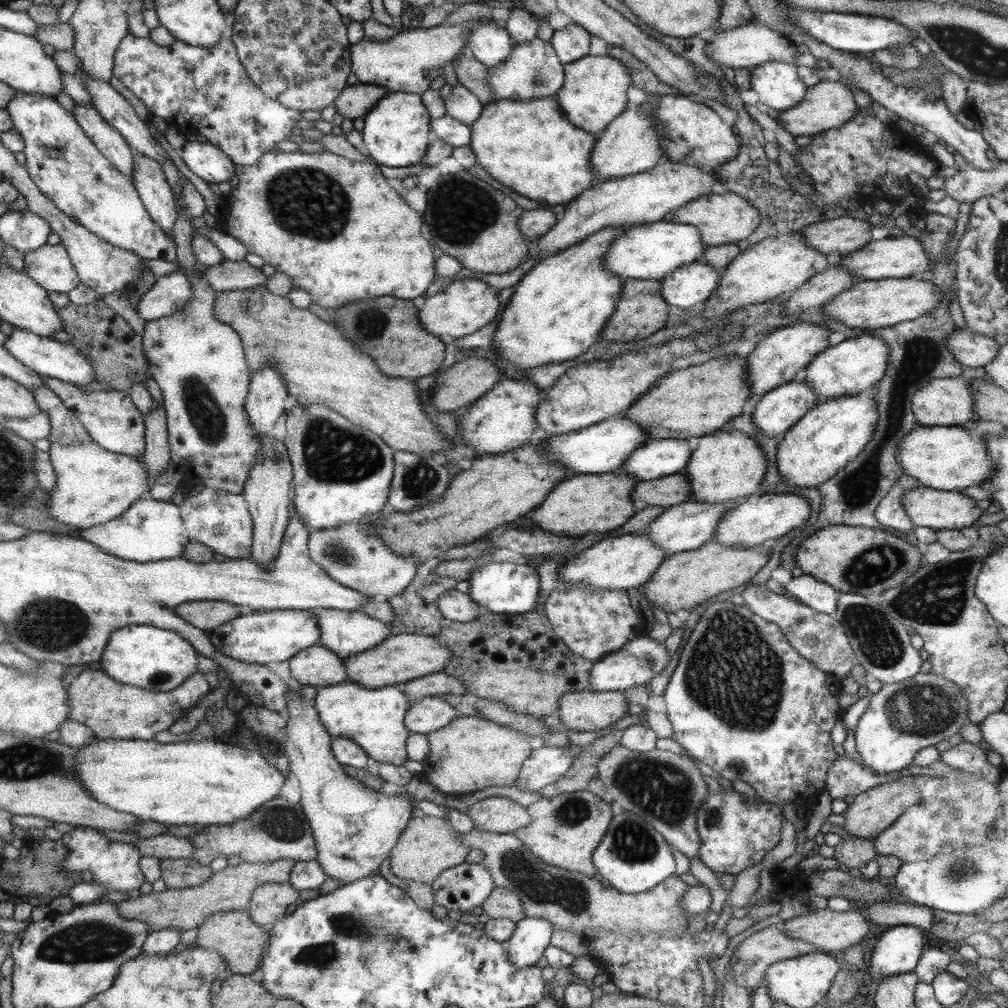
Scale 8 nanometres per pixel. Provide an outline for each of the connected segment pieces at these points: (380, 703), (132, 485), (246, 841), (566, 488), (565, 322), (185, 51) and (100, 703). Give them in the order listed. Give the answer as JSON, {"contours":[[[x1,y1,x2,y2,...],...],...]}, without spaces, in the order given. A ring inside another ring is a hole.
{"contours":[[[346,681,333,686,319,686,312,701,319,720,333,738,349,737,369,758,377,762,401,766,408,759,406,738,410,732,406,729,405,716,410,706,406,693,395,685,370,689]],[[41,385,32,394,40,411,49,414,53,428,48,438,48,452,57,471,57,488,51,492,49,513,56,520,73,527,73,530,93,528,126,514,131,503,146,496,150,478,141,460,102,448,74,410,67,408,52,389]],[[276,796,274,799,255,808,248,818,243,816,229,824,201,826,192,836,187,836,193,845,191,860,201,866,209,865,219,853,226,857,239,856,241,861,248,864,288,859,297,862,314,860,318,854,314,844,314,835,310,823,302,811,302,805,289,802,285,798]],[[618,471,599,475,579,474,567,476,551,488,546,499,531,512,532,526,562,537,582,537,587,532,603,534,622,527,635,514,631,492,638,482,635,477]],[[603,228,581,243,539,258,513,287,491,336,494,351,521,369,571,360,587,352,619,302,622,279,607,271,602,259,611,240,626,228]],[[128,33,116,53,114,76,143,102,152,120,161,126,175,127,185,138,201,134,205,142,222,149,235,165,257,163,265,152,275,150,277,142,287,140,287,136,296,131,294,125,301,118,300,111,271,100,250,80,229,39,221,39,210,48,195,47,182,41,173,41,163,47,156,46,148,37,135,38]],[[89,669,81,672,69,685,69,707,71,707,70,720,86,724,95,731,101,740,152,740,156,732,167,730,173,722,183,718,183,704,193,706,199,696,204,696,210,687,202,672,194,672,186,678,179,686,167,692,150,691,123,684,113,679,104,670]]]}

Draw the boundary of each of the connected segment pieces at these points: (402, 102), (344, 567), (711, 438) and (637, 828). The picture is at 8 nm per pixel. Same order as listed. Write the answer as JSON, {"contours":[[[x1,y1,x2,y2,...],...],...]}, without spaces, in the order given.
{"contours":[[[391,92,379,99,363,116,362,142,373,162,389,168,403,168,421,162,427,150,429,117,422,97,415,93]],[[382,513,363,516,350,524,343,524,327,530,311,532,309,552,315,564,320,565,339,584,373,598,381,595,387,600,398,595,409,586,419,563,412,555,399,556,391,551,381,537,374,535,374,524,382,518]],[[722,429,698,438,697,448,690,452,690,461,683,474,690,481,691,501,727,504,740,496,749,497,759,486,769,462,749,433]],[[627,810,611,816,606,834,595,847,593,864,612,889,627,894,650,891,674,875,675,869,671,847,665,844,665,838,643,817]]]}

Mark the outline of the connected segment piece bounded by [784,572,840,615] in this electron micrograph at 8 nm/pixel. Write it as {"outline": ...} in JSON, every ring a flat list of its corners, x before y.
{"outline":[[805,573,793,574,784,588,801,604,806,604,815,611,828,615,834,613,840,595,840,592,835,591,829,584,815,580,813,576]]}

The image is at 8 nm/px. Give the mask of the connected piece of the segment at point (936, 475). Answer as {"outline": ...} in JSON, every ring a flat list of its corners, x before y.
{"outline":[[921,426,911,430,901,440,896,460,901,466,901,472,917,479,918,484,947,492,979,486,994,470,982,437,961,430,961,426]]}

